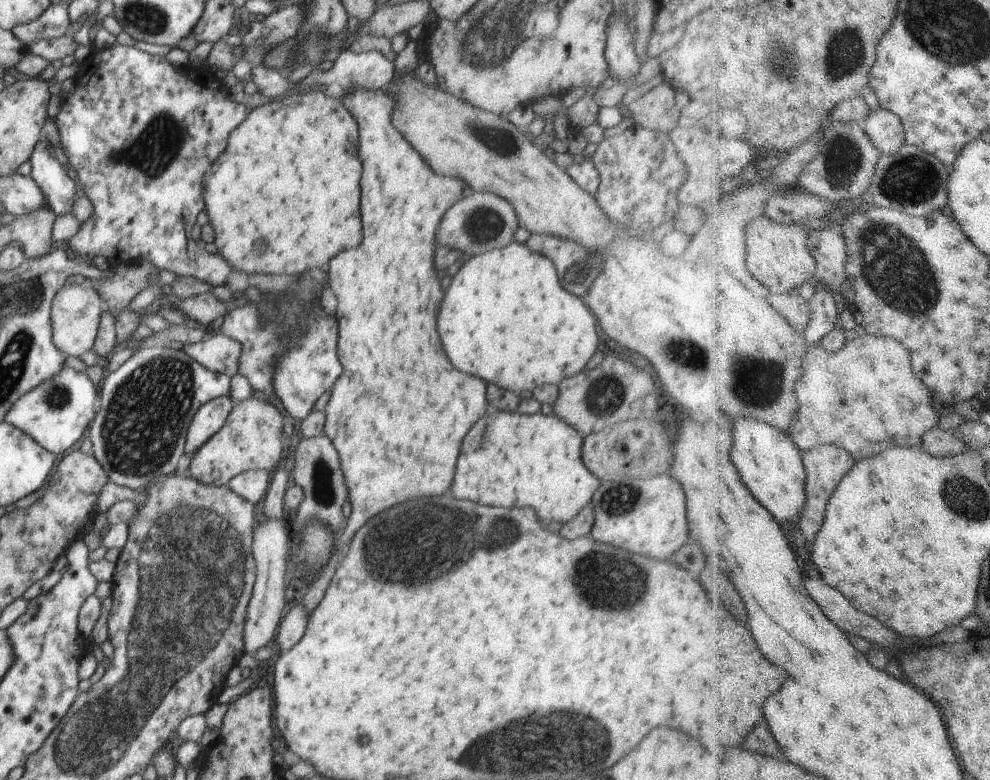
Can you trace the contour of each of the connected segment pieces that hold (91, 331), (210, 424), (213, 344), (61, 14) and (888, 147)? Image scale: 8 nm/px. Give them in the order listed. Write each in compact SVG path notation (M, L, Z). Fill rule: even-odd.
M66 283L56 293L51 304L51 333L56 348L64 356L74 356L74 358L79 358L84 352L91 350L103 310L104 302L92 284Z
M230 396L218 397L212 401L208 401L199 408L190 423L187 437L185 440L186 456L193 454L203 445L207 443L223 426L226 417L229 415L231 408L234 406L234 400Z
M221 331L213 332L210 337L205 337L195 344L178 343L176 345L212 372L222 373L229 377L239 372L242 344Z
M64 2L51 4L36 20L19 24L11 31L25 45L61 37L68 33L71 25L69 11L68 4Z
M880 107L864 121L870 139L885 154L898 154L907 144L907 131L902 118Z

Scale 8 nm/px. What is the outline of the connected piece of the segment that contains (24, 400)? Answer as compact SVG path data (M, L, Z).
M63 366L57 375L43 380L36 388L24 393L5 414L5 421L22 429L46 450L65 454L70 446L80 440L97 413L99 388L92 383L85 370Z

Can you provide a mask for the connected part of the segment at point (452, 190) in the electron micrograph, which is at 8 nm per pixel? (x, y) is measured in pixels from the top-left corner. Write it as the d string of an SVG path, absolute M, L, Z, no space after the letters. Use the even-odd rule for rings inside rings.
M355 87L344 96L344 106L352 112L360 126L360 160L364 166L360 214L364 224L364 240L358 248L340 252L334 256L334 260L330 260L330 288L338 296L338 358L342 364L342 374L332 385L332 394L325 408L323 434L338 451L348 491L347 500L352 509L346 518L344 530L334 541L334 550L328 564L300 600L307 611L307 619L326 594L352 536L372 516L410 498L440 496L450 488L462 438L482 416L486 416L488 410L486 384L474 376L458 372L448 362L436 330L436 312L444 292L432 264L434 232L444 212L460 198L462 182L458 178L446 178L430 172L420 154L392 126L390 116L395 100L387 88L367 91ZM370 262L378 262L378 266L382 266L378 282L372 278L368 268Z

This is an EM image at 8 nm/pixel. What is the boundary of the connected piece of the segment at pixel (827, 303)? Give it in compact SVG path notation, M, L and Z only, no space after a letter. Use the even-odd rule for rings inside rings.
M818 285L815 295L810 299L813 317L804 338L811 346L822 345L823 340L834 329L840 327L840 311L835 292L824 285Z

